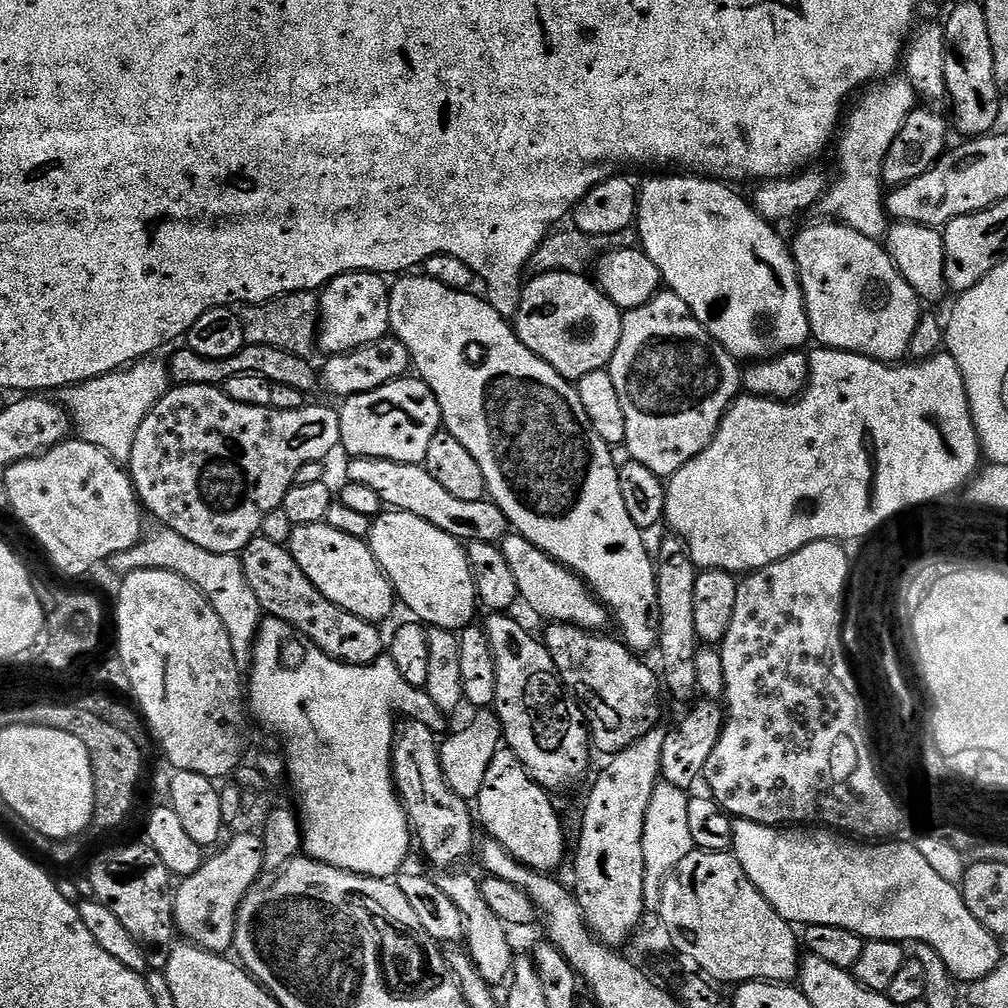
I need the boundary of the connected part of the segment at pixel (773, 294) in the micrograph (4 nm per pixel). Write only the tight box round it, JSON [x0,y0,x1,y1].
[634,174,810,362]

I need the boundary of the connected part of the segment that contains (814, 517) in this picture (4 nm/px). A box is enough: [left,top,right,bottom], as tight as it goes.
[664,346,982,574]

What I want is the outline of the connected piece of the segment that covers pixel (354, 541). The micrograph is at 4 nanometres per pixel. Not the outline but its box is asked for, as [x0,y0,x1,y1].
[286,523,398,622]

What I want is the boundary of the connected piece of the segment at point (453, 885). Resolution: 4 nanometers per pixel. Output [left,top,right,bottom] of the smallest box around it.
[435,870,514,986]

